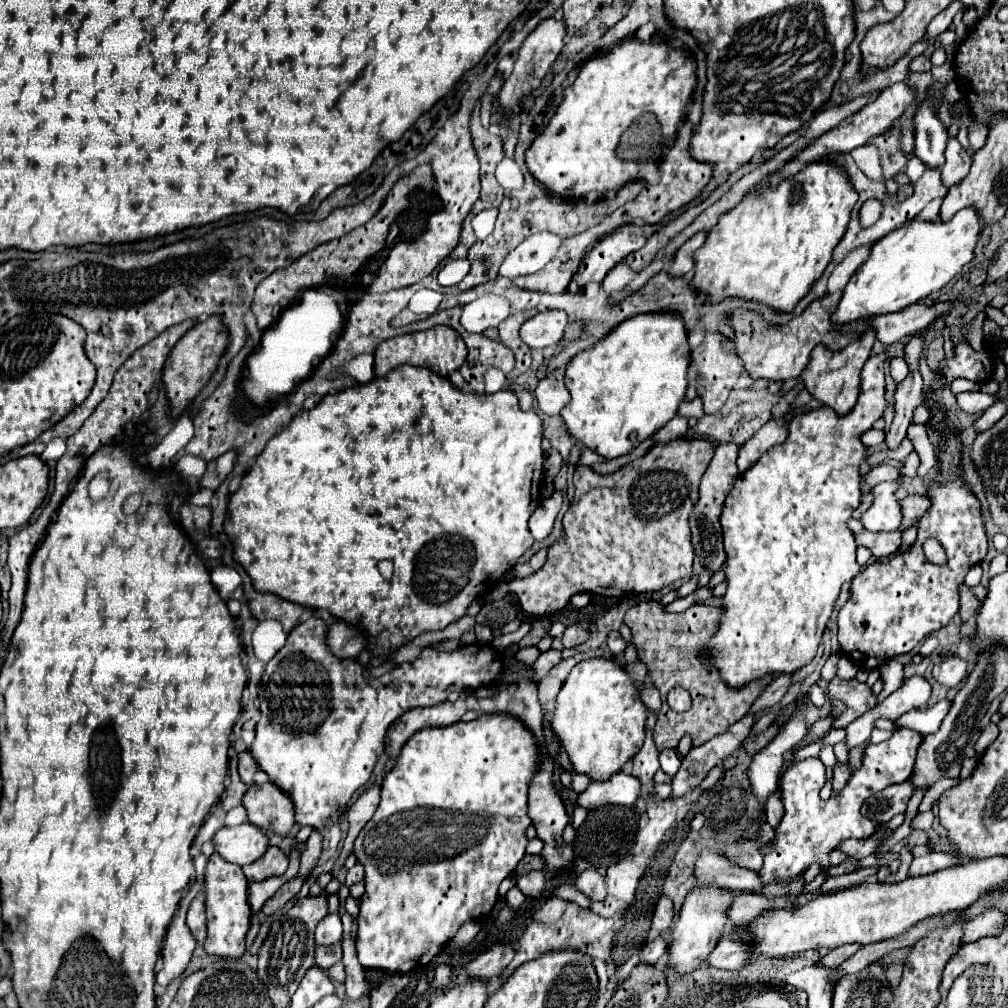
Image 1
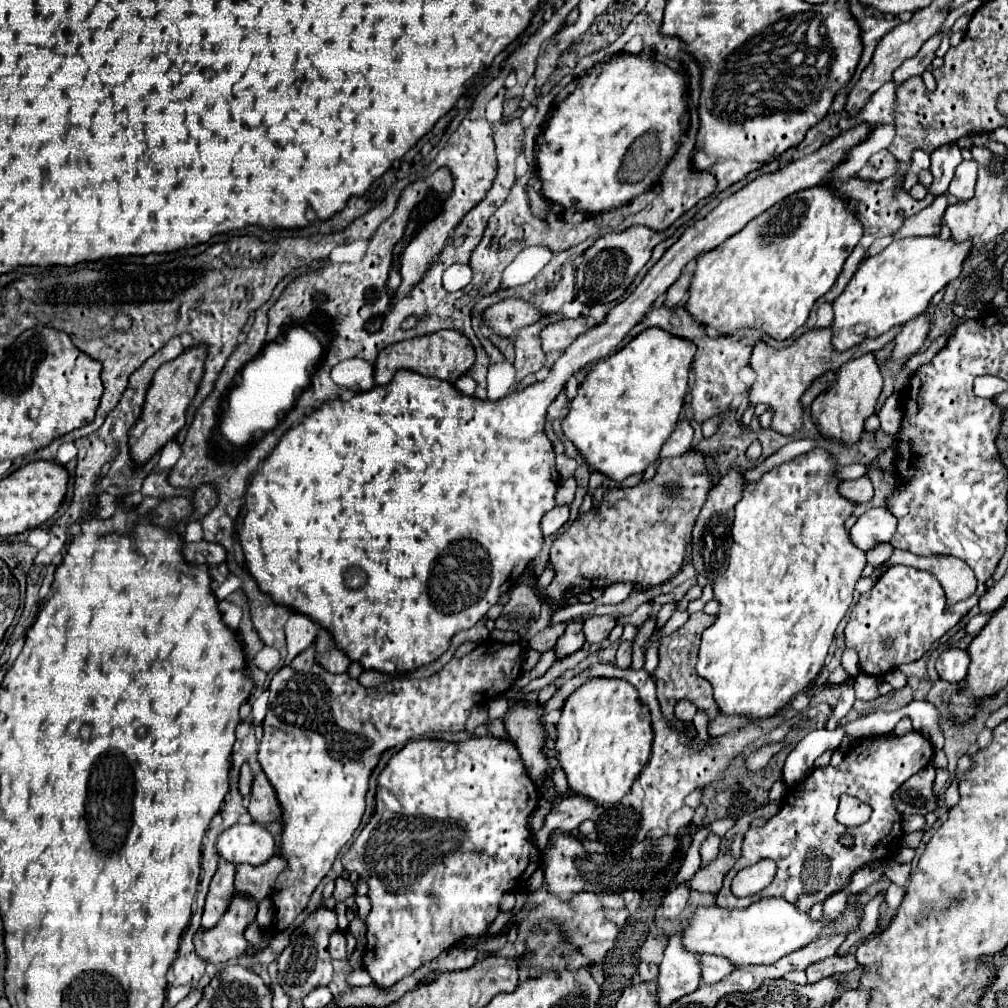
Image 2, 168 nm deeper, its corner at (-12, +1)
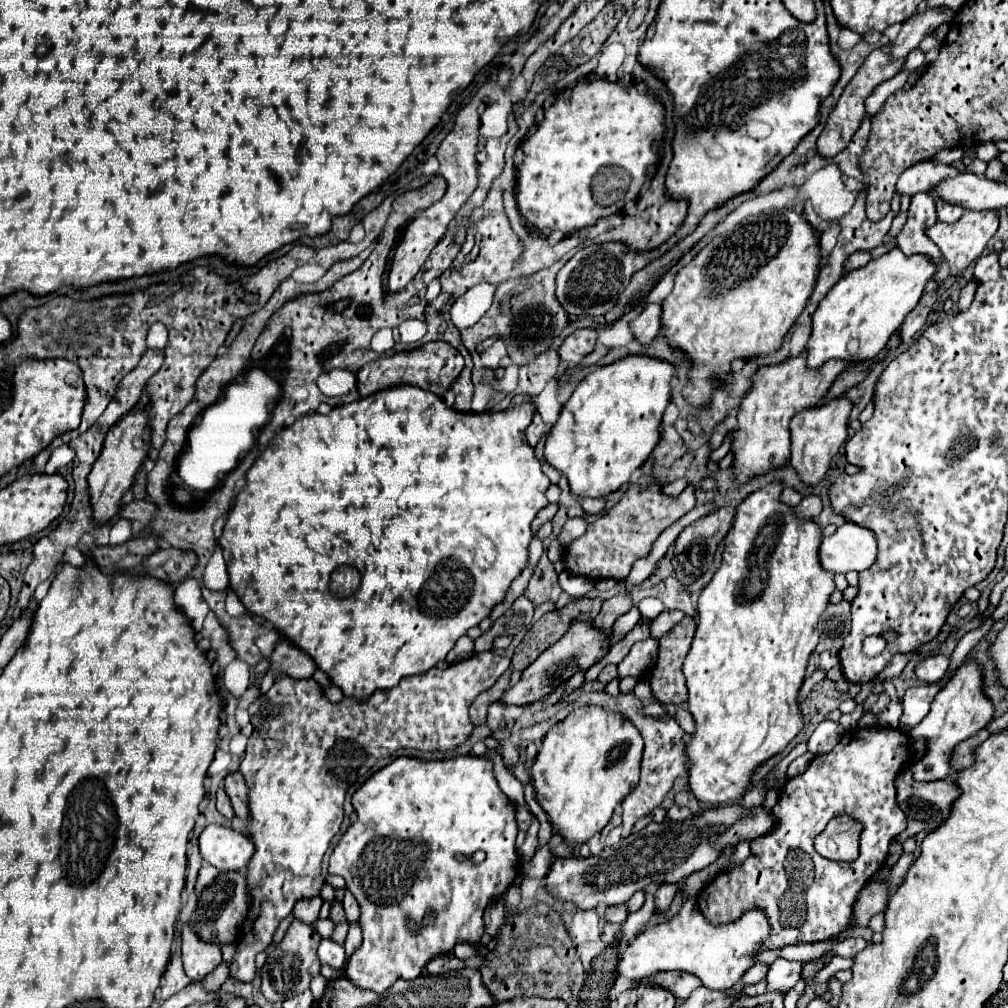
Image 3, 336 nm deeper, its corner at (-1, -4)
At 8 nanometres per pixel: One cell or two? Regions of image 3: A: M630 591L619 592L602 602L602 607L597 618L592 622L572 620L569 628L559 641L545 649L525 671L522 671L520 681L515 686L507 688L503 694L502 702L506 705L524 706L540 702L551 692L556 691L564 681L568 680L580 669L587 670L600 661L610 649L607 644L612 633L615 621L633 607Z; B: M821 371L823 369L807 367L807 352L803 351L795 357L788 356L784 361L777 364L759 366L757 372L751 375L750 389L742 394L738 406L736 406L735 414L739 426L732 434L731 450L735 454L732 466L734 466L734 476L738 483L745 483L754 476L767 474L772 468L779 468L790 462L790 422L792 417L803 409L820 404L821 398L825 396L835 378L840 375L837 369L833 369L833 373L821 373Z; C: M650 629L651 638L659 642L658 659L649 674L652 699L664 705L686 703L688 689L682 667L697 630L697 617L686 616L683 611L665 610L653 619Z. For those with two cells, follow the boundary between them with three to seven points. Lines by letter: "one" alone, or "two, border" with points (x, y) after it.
A: two, border (589, 623), (597, 629), (611, 630)
B: one
C: two, border (686, 616), (671, 627), (657, 639)

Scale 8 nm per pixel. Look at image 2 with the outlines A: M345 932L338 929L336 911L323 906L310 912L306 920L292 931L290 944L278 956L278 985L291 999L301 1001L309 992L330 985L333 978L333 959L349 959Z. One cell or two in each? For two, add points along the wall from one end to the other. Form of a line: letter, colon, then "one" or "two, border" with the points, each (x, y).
A: two, border (337, 929), (328, 938), (327, 950), (332, 959)

